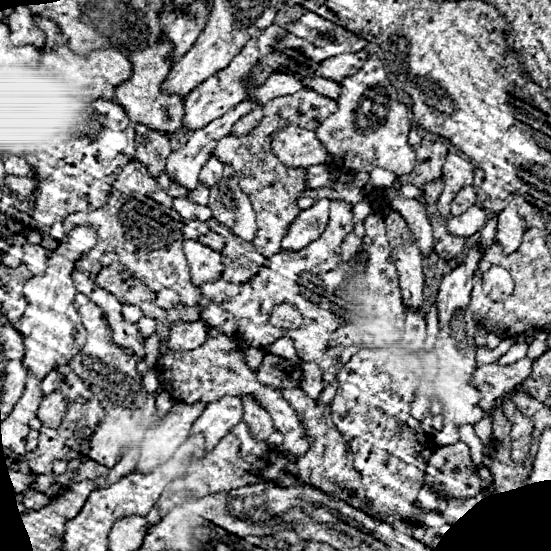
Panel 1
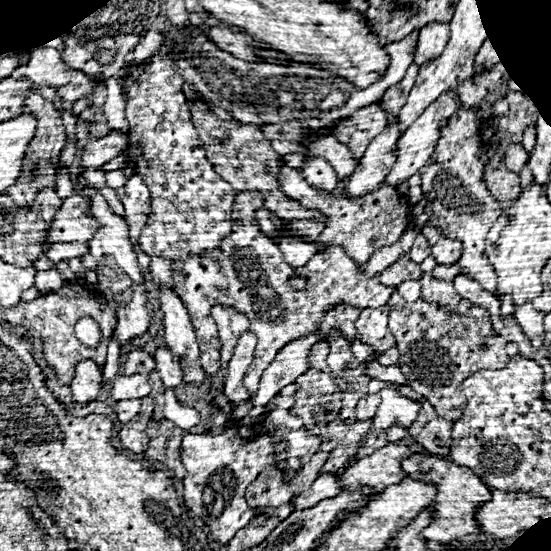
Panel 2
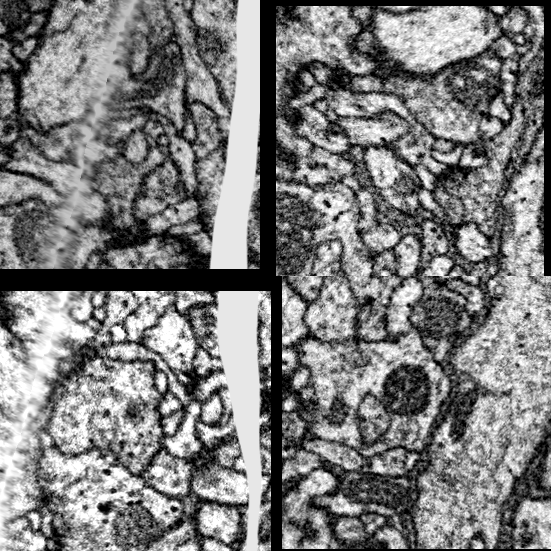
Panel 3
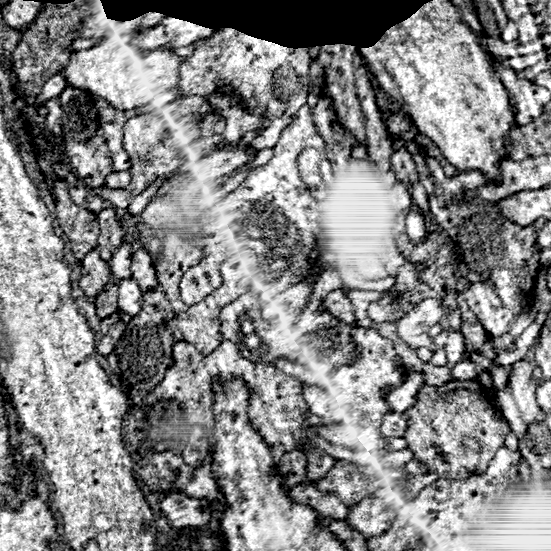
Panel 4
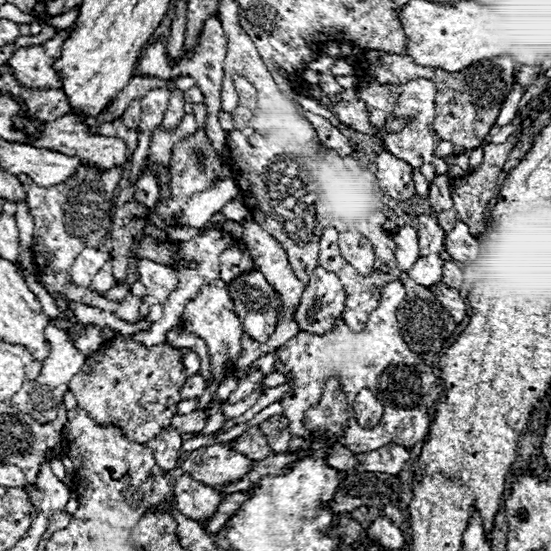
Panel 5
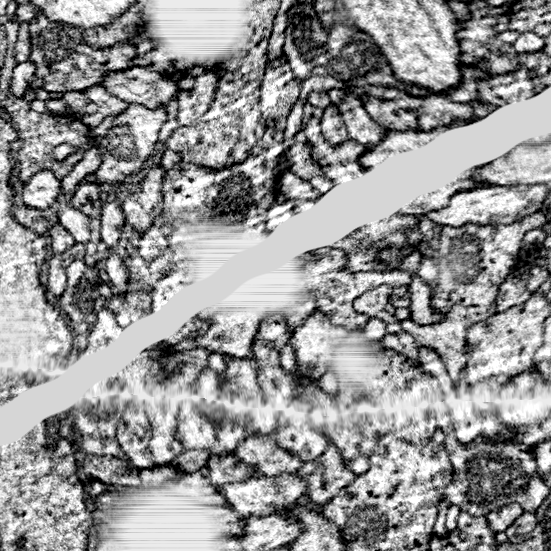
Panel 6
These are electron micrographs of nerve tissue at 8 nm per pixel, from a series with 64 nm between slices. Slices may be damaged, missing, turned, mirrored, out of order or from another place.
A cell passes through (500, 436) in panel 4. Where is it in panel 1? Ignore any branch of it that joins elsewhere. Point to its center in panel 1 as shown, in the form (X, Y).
(139, 227)

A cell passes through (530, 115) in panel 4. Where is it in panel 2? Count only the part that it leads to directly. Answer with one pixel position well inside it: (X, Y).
(432, 40)

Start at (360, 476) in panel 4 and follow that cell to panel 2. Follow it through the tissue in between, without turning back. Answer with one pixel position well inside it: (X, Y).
(378, 471)

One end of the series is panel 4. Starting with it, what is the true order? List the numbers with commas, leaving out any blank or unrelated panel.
4, 5, 3, 6, 2, 1

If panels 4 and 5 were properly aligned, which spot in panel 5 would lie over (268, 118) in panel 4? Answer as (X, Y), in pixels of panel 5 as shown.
(282, 54)

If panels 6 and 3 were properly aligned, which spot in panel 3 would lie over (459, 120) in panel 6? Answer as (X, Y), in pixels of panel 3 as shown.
(24, 143)

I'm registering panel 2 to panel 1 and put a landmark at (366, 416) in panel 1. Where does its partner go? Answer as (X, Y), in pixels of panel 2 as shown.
(192, 185)

